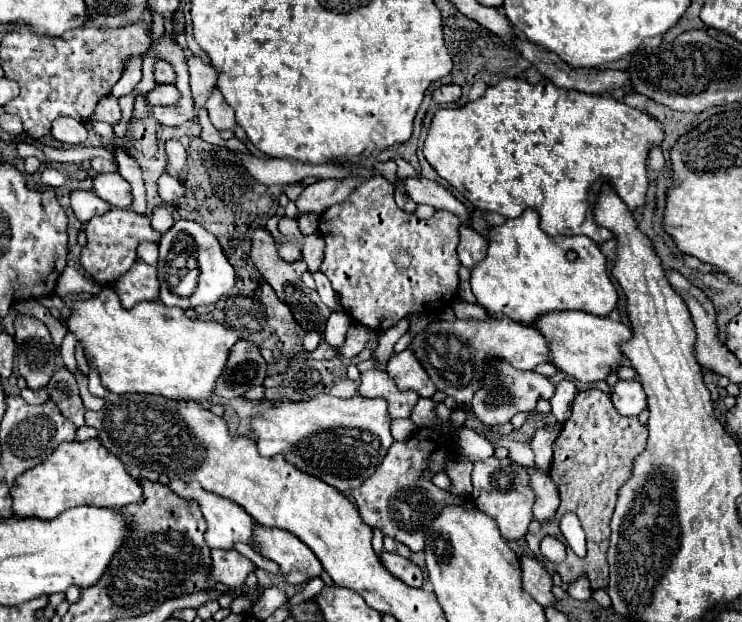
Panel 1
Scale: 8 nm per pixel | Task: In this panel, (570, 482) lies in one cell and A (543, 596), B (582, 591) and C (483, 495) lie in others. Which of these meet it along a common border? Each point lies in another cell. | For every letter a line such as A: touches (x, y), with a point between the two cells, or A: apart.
A: touches (541, 562)
B: touches (587, 577)
C: touches (528, 527)

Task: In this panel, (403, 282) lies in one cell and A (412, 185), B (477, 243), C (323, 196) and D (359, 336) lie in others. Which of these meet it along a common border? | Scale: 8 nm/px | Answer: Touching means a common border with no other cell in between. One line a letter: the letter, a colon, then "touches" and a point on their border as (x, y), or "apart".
A: touches (452, 214)
B: touches (457, 246)
C: touches (345, 200)
D: touches (365, 326)

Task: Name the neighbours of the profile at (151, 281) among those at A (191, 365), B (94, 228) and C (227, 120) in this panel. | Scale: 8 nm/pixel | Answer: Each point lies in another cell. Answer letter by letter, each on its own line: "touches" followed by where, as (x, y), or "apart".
A: touches (135, 304)
B: touches (124, 273)
C: apart

